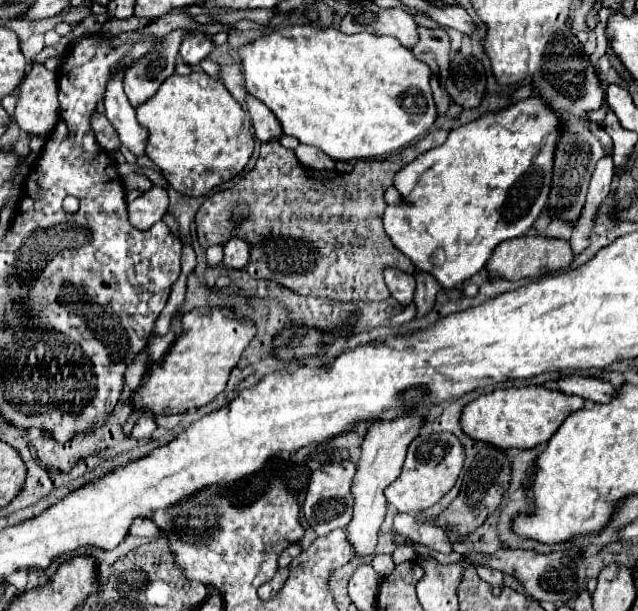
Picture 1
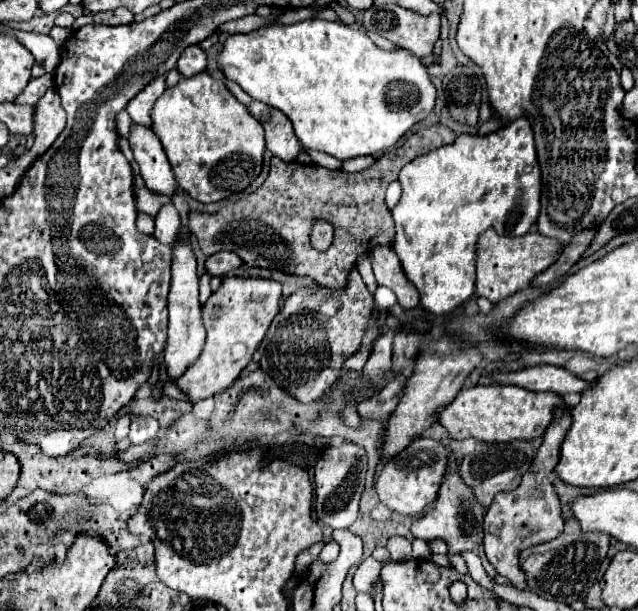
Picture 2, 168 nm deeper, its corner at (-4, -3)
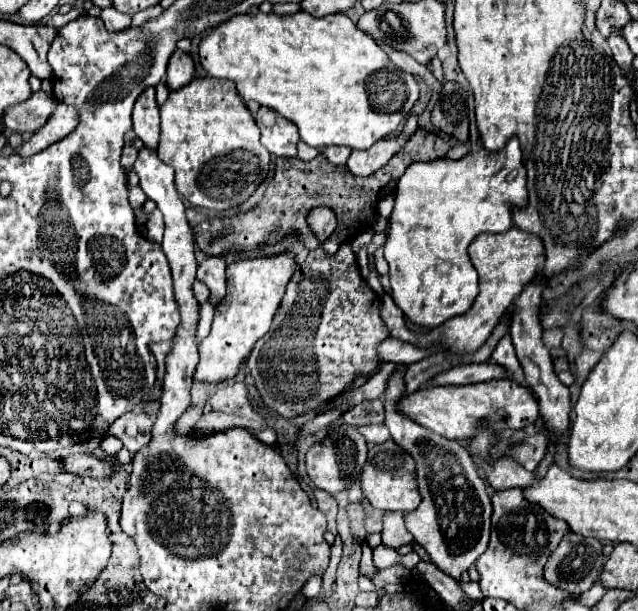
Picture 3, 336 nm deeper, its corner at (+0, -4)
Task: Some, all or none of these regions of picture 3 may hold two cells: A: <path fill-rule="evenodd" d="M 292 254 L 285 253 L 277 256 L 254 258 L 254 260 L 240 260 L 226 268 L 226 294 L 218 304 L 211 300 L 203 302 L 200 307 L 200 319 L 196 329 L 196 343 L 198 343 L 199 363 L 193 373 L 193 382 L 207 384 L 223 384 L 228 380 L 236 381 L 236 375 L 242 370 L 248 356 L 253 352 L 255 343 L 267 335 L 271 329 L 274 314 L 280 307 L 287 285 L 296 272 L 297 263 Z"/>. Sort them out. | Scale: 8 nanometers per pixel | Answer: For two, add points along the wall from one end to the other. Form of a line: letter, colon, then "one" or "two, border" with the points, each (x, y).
A: two, border (214, 305), (215, 310), (211, 326), (208, 334), (199, 345)

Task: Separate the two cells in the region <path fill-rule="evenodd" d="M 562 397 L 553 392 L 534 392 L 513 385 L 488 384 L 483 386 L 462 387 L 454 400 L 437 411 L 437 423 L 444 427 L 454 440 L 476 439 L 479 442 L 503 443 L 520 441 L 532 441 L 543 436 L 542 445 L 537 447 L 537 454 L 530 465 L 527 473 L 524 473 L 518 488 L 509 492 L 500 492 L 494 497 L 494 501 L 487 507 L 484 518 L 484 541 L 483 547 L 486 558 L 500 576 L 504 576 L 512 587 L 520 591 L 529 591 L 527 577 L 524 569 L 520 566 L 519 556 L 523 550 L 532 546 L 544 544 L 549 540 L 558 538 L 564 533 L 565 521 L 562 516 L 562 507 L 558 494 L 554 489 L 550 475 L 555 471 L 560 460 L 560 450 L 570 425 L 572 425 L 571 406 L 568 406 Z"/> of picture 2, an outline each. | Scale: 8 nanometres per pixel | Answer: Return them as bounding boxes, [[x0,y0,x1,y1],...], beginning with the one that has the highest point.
[[437,385,566,443],[483,406,572,591]]

